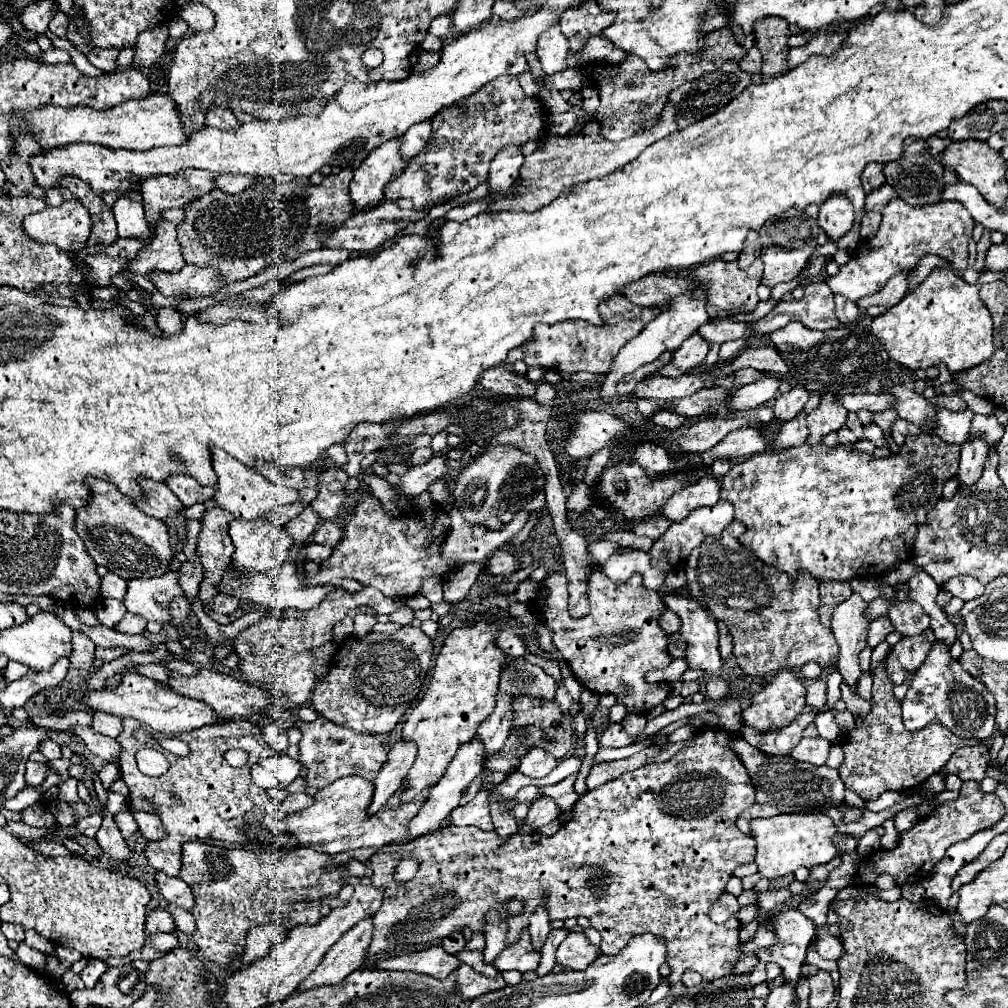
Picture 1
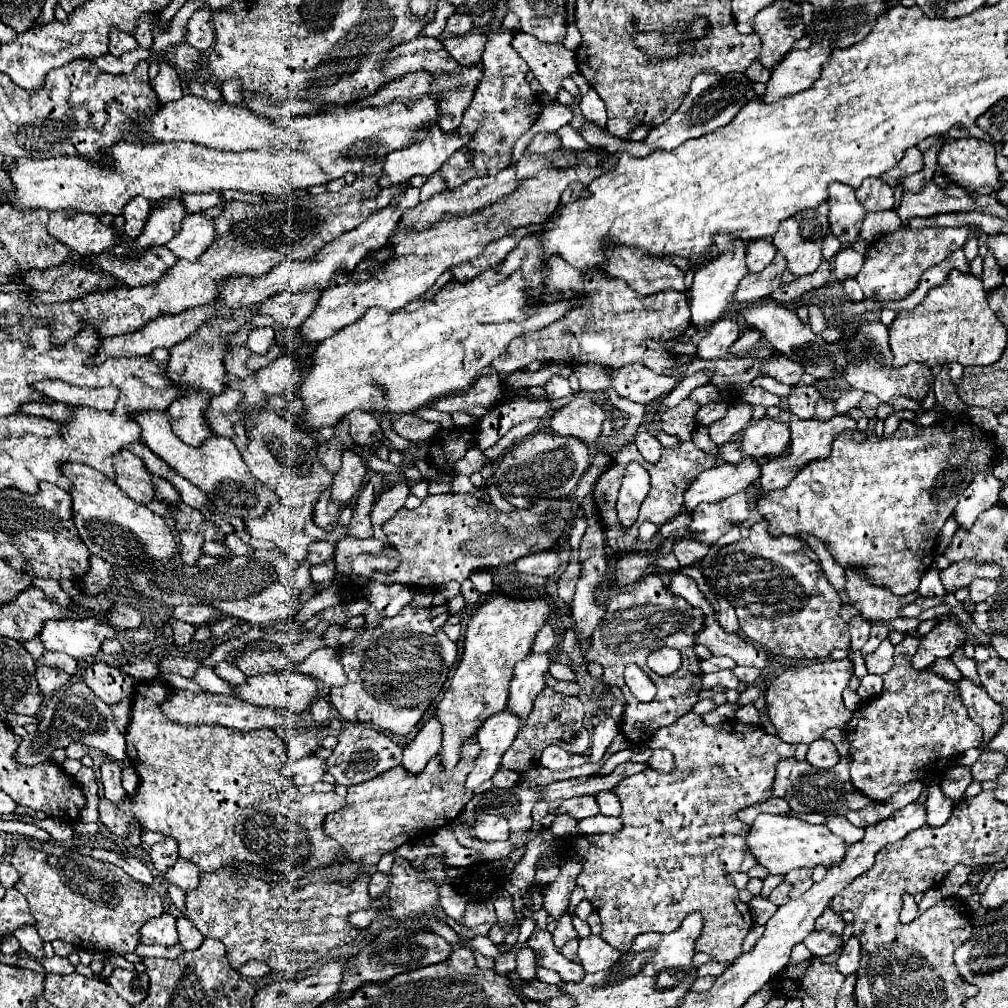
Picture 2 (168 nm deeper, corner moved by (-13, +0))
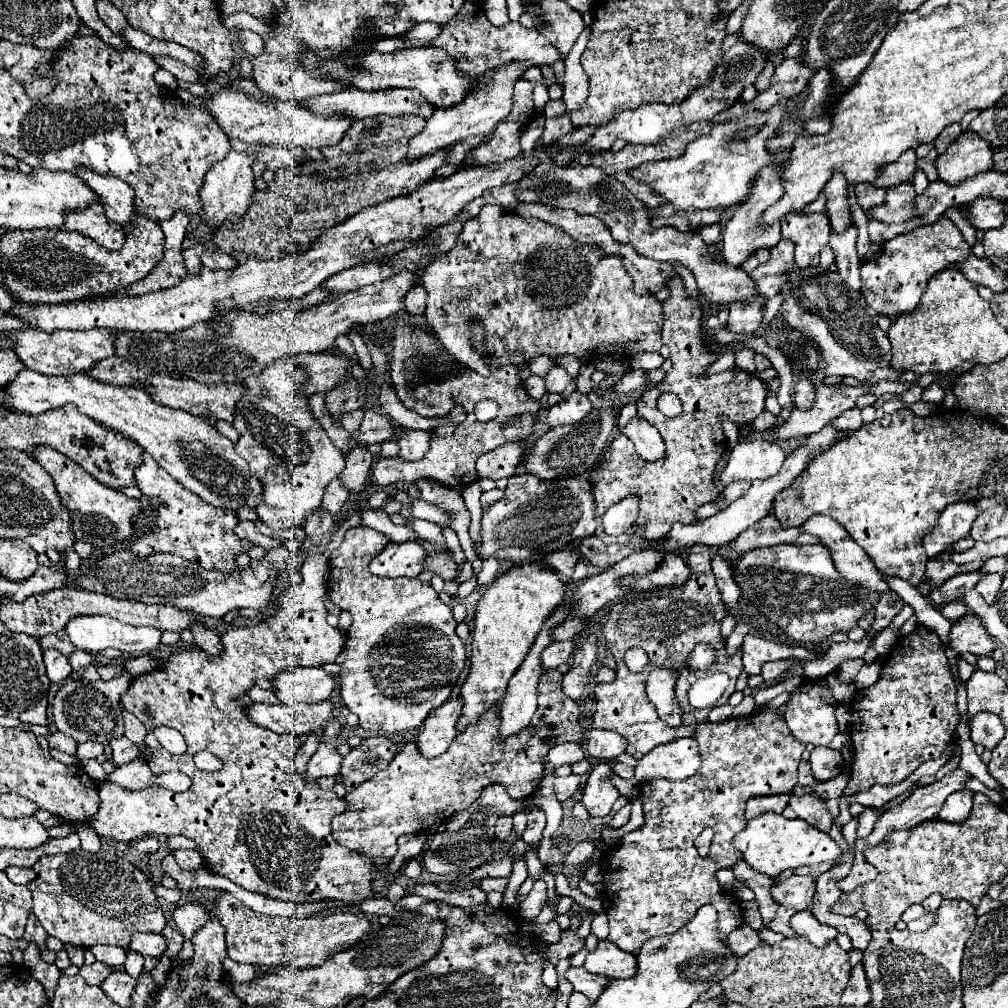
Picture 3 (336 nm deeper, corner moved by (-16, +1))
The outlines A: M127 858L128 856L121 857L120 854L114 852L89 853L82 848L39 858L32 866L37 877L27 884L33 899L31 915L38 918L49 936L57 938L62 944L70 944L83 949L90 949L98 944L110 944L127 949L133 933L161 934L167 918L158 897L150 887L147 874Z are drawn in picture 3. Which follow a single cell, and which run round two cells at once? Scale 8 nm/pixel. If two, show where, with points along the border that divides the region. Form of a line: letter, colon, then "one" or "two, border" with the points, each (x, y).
A: one

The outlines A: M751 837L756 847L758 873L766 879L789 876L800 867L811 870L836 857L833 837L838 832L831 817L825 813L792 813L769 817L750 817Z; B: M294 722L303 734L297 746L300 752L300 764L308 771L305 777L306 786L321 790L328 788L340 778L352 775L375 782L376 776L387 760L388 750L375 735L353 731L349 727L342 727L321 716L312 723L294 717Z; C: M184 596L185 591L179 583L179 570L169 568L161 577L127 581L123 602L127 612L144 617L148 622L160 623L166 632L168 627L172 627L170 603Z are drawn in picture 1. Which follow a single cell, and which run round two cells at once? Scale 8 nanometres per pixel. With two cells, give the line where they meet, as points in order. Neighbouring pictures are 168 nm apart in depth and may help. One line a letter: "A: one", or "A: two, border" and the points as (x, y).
A: one
B: one
C: one

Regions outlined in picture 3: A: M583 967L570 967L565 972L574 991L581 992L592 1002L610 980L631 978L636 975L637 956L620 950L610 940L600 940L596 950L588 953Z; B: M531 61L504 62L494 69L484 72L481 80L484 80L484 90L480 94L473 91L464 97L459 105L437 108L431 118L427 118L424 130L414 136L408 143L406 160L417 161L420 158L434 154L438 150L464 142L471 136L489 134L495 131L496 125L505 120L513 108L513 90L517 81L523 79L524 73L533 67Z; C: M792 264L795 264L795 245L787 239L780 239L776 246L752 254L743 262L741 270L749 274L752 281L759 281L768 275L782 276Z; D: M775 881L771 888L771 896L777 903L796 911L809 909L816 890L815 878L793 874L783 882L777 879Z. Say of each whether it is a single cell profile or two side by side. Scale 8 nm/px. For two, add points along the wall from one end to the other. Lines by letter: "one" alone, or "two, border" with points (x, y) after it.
A: two, border (583, 967), (592, 973), (599, 973), (610, 979)
B: one
C: two, border (769, 249), (768, 259), (749, 274)
D: one

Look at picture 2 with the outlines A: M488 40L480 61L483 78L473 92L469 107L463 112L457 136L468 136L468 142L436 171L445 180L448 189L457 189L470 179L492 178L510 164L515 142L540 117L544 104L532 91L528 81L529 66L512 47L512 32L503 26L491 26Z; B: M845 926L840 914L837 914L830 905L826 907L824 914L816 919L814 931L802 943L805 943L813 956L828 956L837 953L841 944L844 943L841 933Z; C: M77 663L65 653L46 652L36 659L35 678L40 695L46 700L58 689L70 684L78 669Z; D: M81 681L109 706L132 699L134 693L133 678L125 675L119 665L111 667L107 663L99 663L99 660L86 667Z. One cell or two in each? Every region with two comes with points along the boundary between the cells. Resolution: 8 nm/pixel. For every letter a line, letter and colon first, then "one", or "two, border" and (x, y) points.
A: one
B: two, border (814, 931), (827, 932), (840, 934)
C: two, border (37, 667), (45, 665), (62, 669), (73, 677)
D: one

